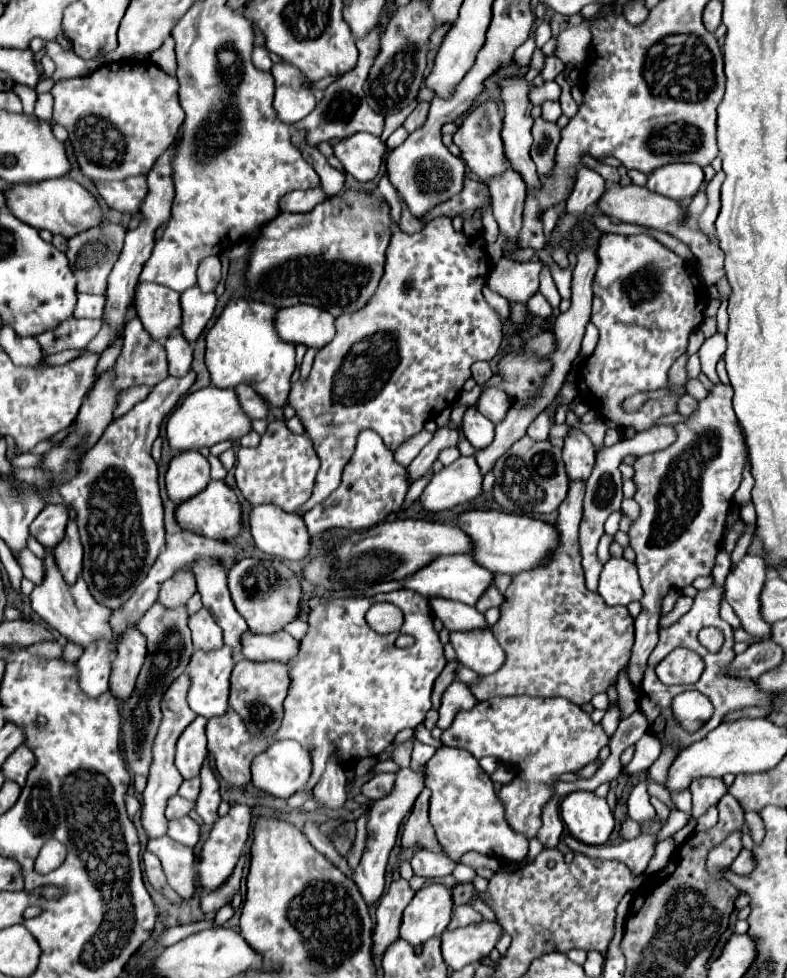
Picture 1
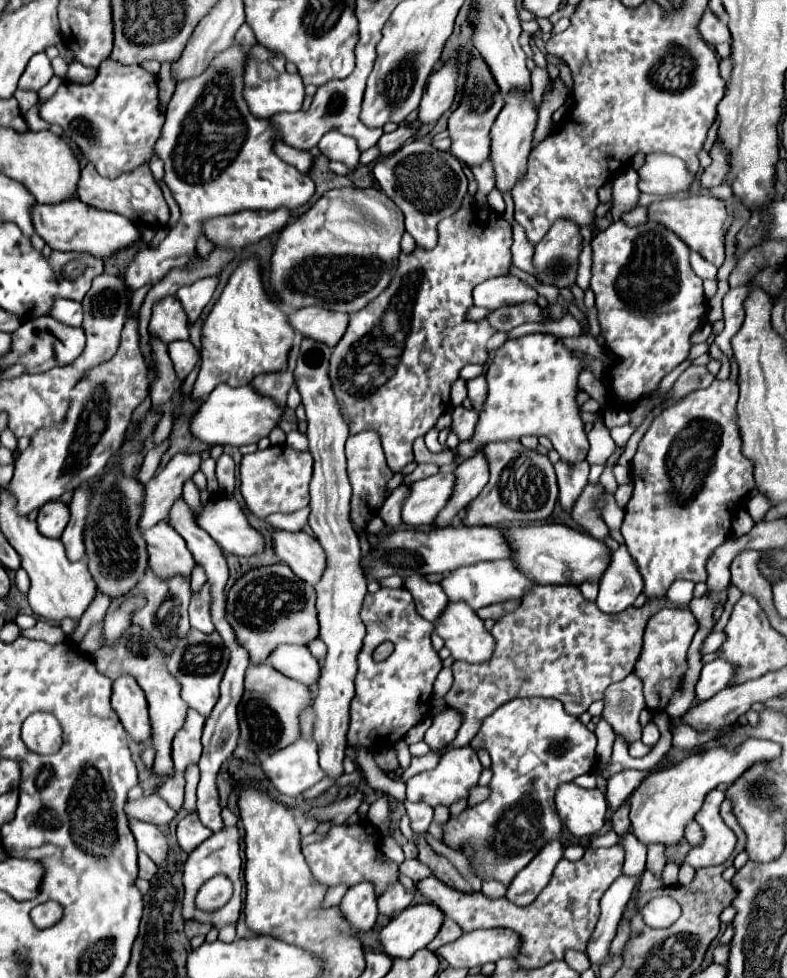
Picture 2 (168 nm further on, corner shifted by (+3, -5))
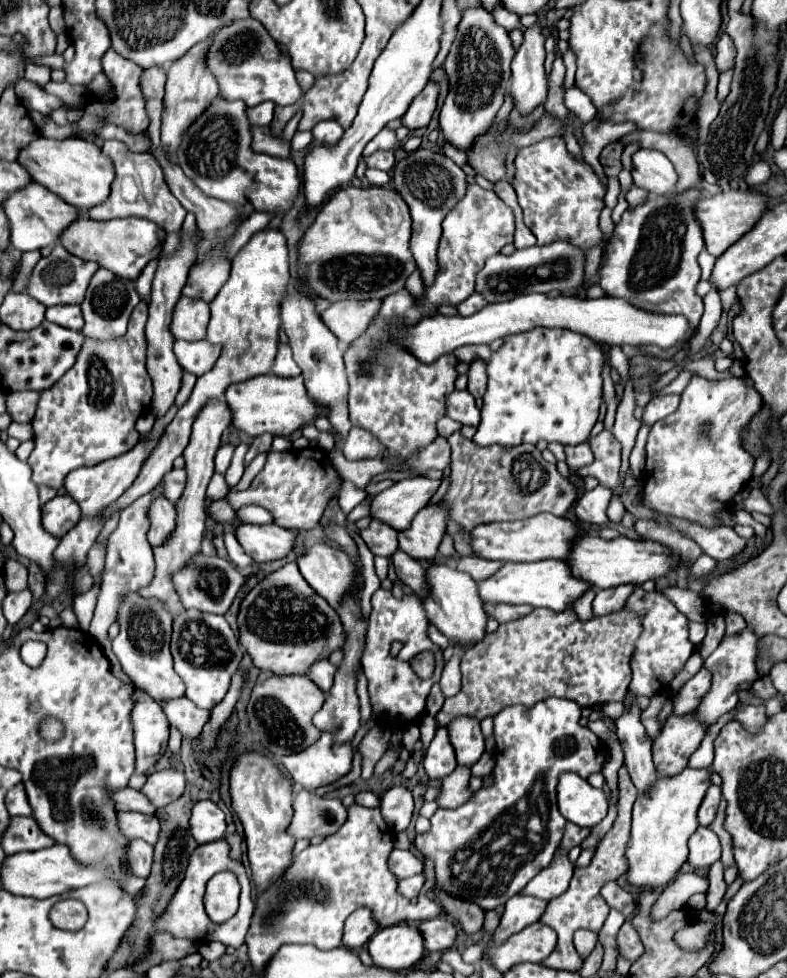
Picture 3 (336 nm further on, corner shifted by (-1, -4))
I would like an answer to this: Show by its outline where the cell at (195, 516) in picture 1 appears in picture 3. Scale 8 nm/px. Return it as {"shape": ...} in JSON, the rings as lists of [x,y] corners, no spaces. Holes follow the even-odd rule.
{"shape":[[[275,523],[271,525],[239,525],[233,531],[255,563],[283,559],[293,551],[295,533]]]}

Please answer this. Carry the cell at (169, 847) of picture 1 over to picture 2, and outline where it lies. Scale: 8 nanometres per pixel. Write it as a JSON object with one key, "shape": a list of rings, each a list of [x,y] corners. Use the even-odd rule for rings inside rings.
{"shape":[[[129,820],[129,828],[137,840],[137,848],[145,852],[157,866],[163,866],[165,860],[169,860],[167,838],[159,832],[157,826],[141,820]]]}

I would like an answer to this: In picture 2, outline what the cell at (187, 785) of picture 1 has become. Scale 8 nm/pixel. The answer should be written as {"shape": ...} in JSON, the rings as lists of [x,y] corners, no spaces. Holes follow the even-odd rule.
{"shape":[[[175,774],[173,778],[159,784],[155,788],[155,794],[159,794],[173,810],[181,810],[181,806],[183,806],[183,790],[185,790],[185,778],[181,774]]]}

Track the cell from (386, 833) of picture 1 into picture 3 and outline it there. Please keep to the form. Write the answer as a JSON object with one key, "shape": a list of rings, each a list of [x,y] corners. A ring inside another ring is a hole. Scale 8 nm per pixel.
{"shape":[[[361,907],[355,913],[351,913],[349,919],[345,921],[343,945],[347,949],[359,949],[375,935],[375,931],[377,931],[377,923],[373,923],[371,911],[369,909],[365,911],[365,907]]]}

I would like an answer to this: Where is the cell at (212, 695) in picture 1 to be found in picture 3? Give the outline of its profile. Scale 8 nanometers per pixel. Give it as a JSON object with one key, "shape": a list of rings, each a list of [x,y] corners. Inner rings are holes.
{"shape":[[[183,609],[181,615],[173,619],[171,655],[175,659],[175,671],[187,687],[185,695],[197,707],[213,709],[225,697],[231,683],[231,675],[235,673],[243,651],[223,615],[209,615],[203,611]]]}

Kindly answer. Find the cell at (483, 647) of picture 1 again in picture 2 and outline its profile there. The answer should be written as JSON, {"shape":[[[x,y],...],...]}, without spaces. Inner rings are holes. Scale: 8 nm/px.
{"shape":[[[451,602],[439,618],[435,632],[445,640],[455,660],[483,664],[493,656],[495,640],[491,632],[485,630],[483,620],[465,602]]]}

